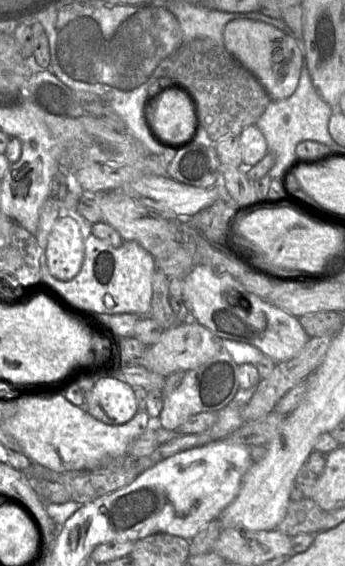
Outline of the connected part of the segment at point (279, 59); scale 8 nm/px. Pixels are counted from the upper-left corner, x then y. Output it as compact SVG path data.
M236 19L224 29L227 51L265 88L271 100L289 98L296 90L303 67L302 50L294 36L276 27L255 20Z

